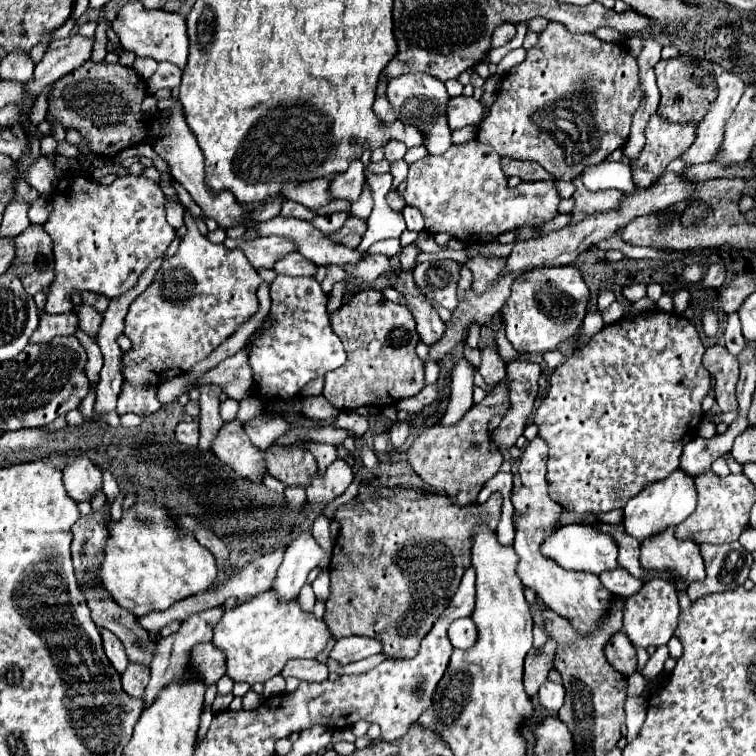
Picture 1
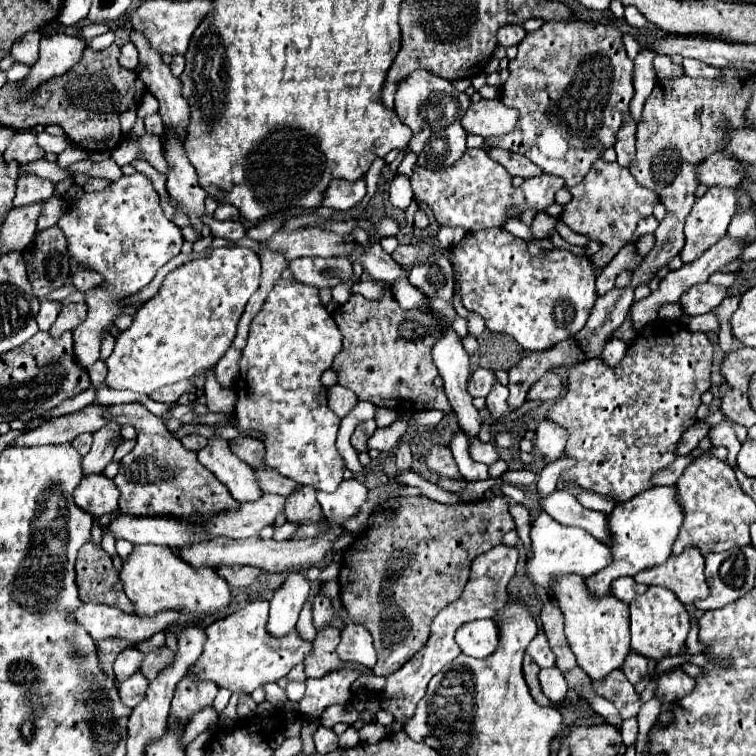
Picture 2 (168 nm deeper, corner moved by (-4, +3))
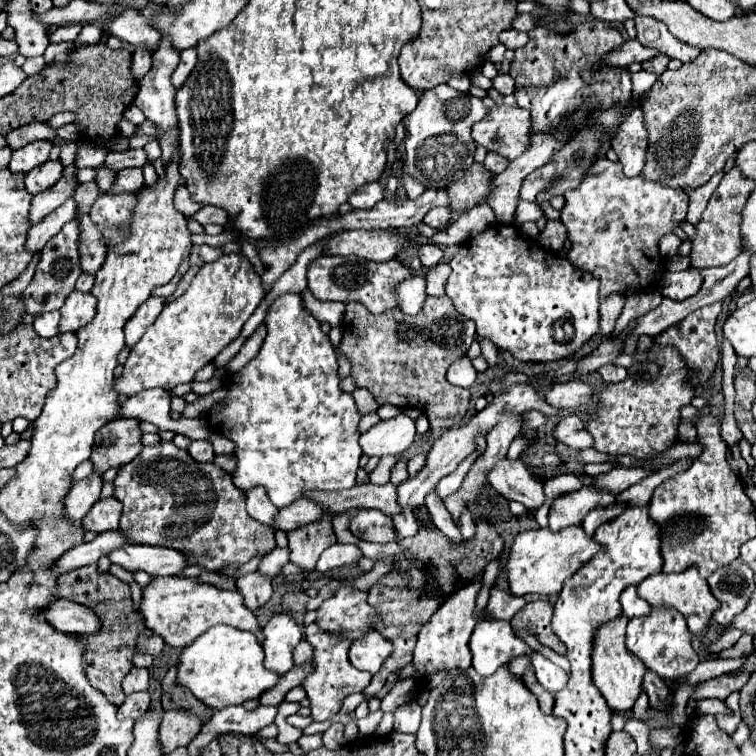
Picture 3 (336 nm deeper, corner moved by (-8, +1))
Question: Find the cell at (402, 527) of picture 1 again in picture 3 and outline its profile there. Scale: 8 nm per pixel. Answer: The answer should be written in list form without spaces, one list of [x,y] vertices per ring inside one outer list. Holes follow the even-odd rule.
[[[417,519],[417,523],[419,523],[419,533],[413,539],[409,539],[405,545],[411,553],[415,553],[415,559],[409,561],[405,555],[397,555],[395,567],[369,589],[367,603],[375,609],[375,613],[379,613],[379,621],[375,623],[375,629],[383,637],[387,637],[393,645],[391,657],[387,657],[387,661],[383,663],[379,673],[375,673],[371,683],[365,687],[365,695],[369,695],[369,697],[375,697],[385,687],[387,677],[393,671],[403,669],[405,665],[411,663],[419,629],[443,605],[443,601],[447,597],[451,597],[455,591],[459,591],[459,587],[471,583],[475,579],[475,575],[481,575],[485,565],[491,559],[495,559],[503,551],[503,545],[505,545],[505,541],[497,533],[495,525],[489,523],[487,519],[475,521],[475,537],[471,541],[451,541],[435,525],[425,527],[419,519]],[[411,567],[417,567],[429,575],[425,585],[419,589],[409,587],[411,577],[407,573]]]

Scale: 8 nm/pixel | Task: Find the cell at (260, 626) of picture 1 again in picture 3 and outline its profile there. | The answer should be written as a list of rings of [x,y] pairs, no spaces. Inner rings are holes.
[[[215,625],[181,651],[177,681],[191,689],[207,707],[223,709],[227,705],[241,705],[245,699],[257,699],[263,691],[277,685],[279,675],[263,669],[263,647],[251,631],[241,631],[231,625]]]

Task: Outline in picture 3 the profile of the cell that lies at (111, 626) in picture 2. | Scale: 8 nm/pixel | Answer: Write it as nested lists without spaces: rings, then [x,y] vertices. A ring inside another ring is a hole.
[[[65,599],[51,603],[45,611],[45,619],[57,631],[65,631],[73,635],[95,635],[101,627],[99,615],[93,609]]]

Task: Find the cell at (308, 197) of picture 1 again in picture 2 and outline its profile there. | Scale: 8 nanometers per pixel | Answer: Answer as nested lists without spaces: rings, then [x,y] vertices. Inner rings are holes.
[[[333,179],[327,195],[323,197],[323,207],[333,207],[337,211],[339,209],[347,211],[347,209],[355,207],[357,203],[361,203],[365,193],[367,193],[365,179],[359,179],[355,183],[347,183],[347,181],[341,181],[341,179],[335,181]]]

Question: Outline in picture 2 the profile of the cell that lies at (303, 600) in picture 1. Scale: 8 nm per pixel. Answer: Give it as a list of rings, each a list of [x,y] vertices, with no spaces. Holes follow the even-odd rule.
[[[309,601],[305,603],[305,607],[301,611],[301,617],[297,621],[297,631],[305,641],[315,639],[315,627],[313,627],[313,619],[311,619],[311,603]]]

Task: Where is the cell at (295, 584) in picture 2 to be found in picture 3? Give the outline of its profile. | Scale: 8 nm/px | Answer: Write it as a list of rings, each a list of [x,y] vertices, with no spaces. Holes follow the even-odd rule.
[[[291,613],[273,615],[263,627],[263,649],[265,649],[265,667],[283,675],[293,667],[293,649],[303,639],[299,623]]]

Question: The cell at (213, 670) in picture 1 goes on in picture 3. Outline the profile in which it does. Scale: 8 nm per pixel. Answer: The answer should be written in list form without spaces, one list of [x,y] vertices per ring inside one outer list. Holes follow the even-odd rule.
[[[173,709],[163,715],[163,723],[159,727],[159,739],[163,745],[163,753],[169,753],[177,747],[187,745],[201,729],[199,717],[195,713],[187,713],[187,709]]]

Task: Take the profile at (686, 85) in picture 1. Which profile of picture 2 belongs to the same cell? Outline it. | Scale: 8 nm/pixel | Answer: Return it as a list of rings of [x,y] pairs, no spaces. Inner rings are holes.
[[[655,55],[655,59],[653,59],[653,71],[655,71],[657,79],[669,79],[669,77],[683,75],[683,67],[681,65],[675,65],[665,55]]]

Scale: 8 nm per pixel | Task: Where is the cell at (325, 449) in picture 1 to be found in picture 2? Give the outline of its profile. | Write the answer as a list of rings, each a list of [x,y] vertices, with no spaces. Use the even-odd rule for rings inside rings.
[[[279,279],[263,303],[261,311],[251,321],[249,341],[243,349],[241,357],[241,375],[235,383],[237,405],[235,405],[235,425],[239,435],[251,437],[253,431],[261,433],[261,441],[265,443],[265,467],[277,471],[283,477],[295,479],[301,485],[311,485],[317,491],[335,491],[343,481],[345,461],[335,447],[339,417],[327,405],[327,387],[321,383],[323,371],[331,369],[333,357],[341,349],[339,327],[333,317],[321,305],[319,291],[315,287],[303,287],[303,283]]]

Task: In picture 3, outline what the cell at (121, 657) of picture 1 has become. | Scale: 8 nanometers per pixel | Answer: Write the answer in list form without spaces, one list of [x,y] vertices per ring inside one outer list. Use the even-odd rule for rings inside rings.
[[[133,667],[123,679],[123,691],[129,695],[133,691],[145,691],[149,687],[149,669]]]

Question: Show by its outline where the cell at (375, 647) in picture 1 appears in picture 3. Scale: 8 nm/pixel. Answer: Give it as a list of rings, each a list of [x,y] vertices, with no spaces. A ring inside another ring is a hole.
[[[377,631],[367,633],[367,637],[359,637],[359,641],[353,641],[349,649],[349,661],[357,669],[365,669],[371,675],[379,671],[383,661],[391,653],[391,643]]]

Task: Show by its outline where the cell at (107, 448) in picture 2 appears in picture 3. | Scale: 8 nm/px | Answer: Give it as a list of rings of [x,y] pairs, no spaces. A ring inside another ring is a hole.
[[[91,473],[85,479],[77,481],[69,495],[65,497],[65,509],[63,515],[75,523],[81,523],[81,517],[91,509],[91,505],[99,499],[101,495],[101,485],[103,485],[103,475],[101,473]]]

